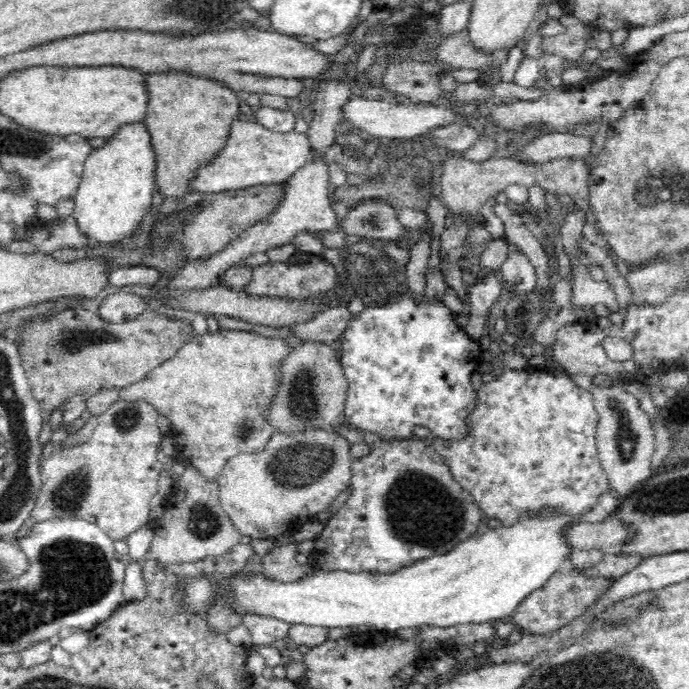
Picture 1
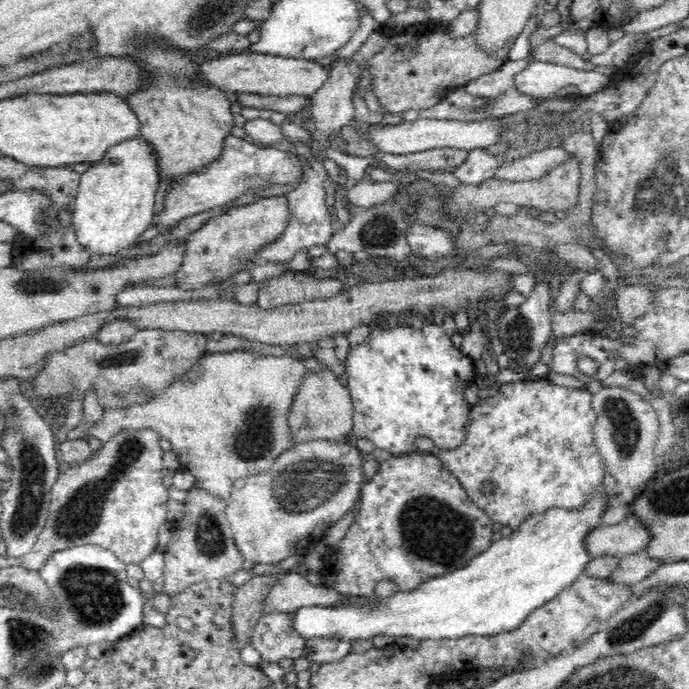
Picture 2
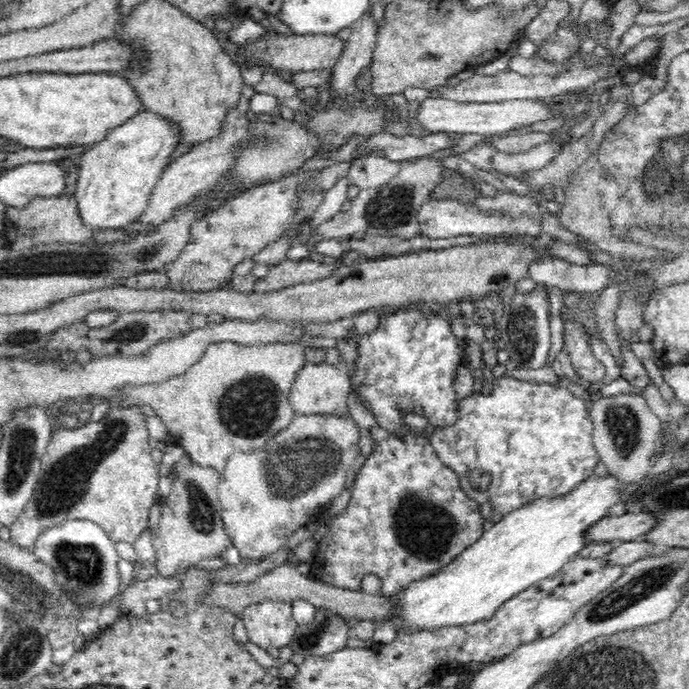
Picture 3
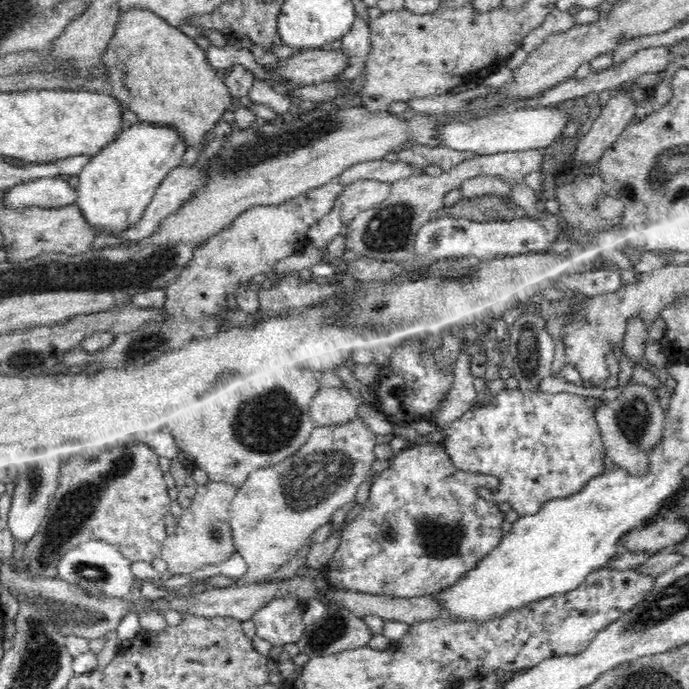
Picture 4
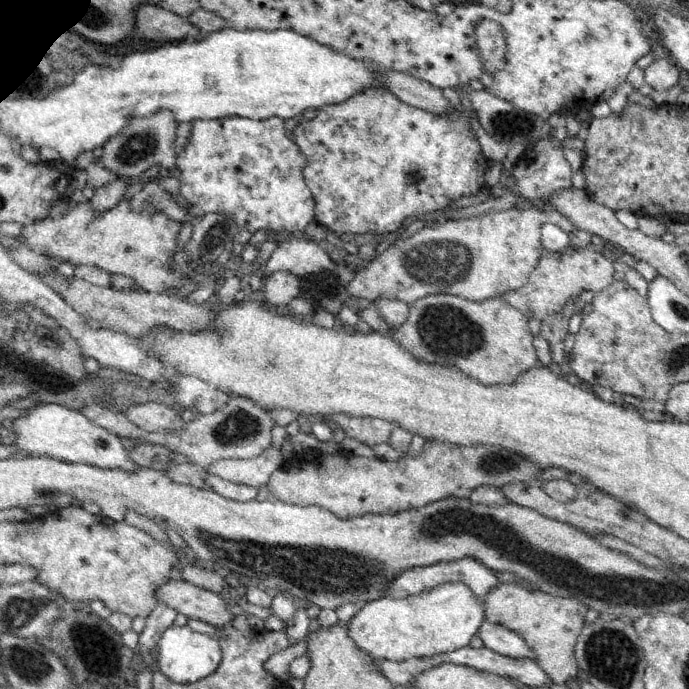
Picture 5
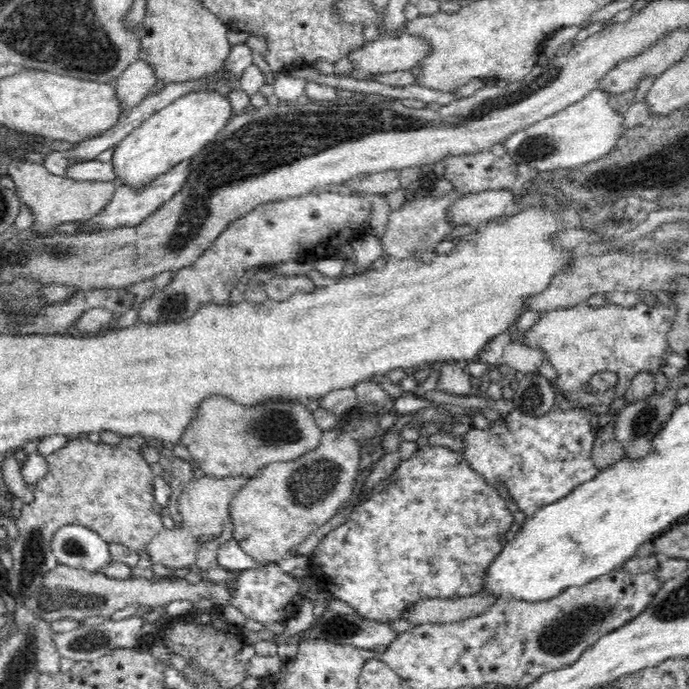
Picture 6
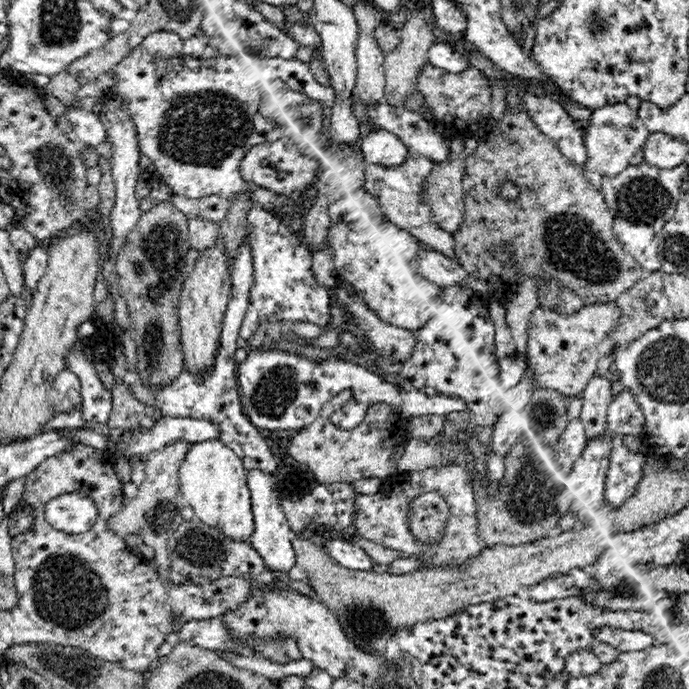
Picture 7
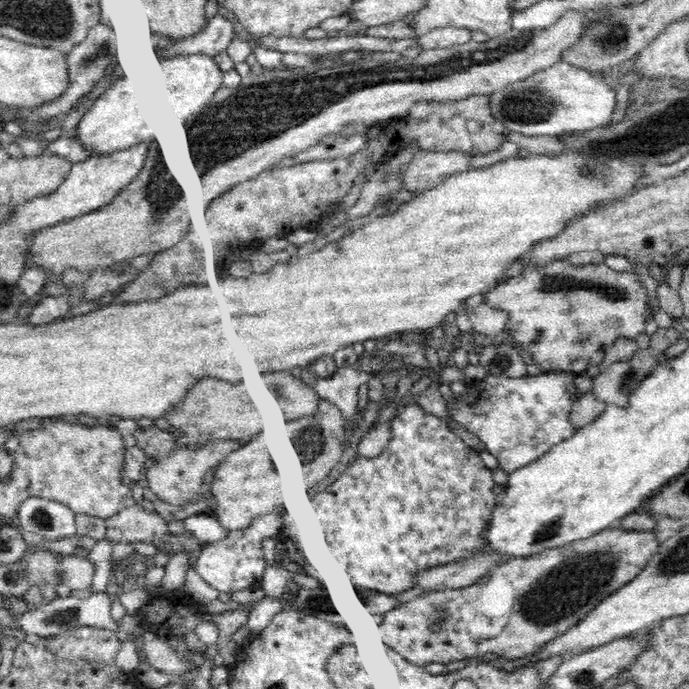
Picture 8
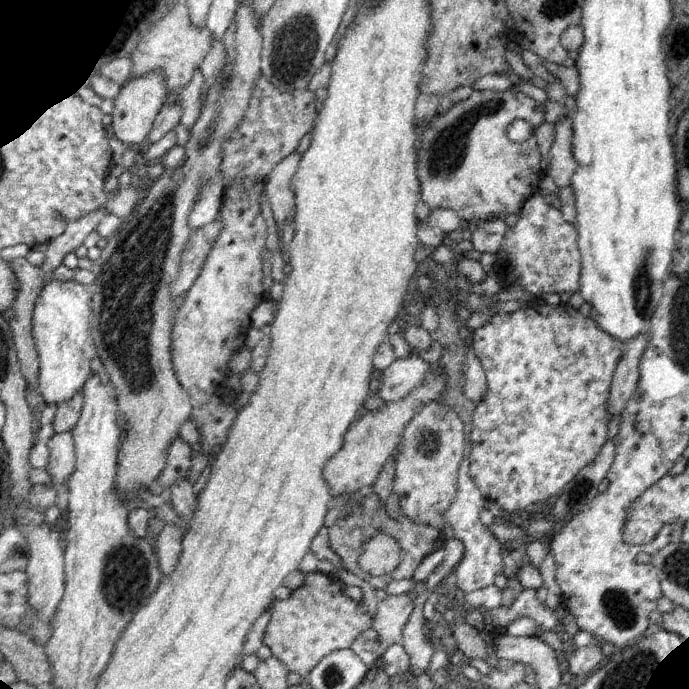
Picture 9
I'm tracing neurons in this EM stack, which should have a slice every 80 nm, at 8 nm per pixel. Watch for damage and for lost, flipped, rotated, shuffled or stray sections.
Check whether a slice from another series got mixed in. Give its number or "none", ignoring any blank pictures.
7

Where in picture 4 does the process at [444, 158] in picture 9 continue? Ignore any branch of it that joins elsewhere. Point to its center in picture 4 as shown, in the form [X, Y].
[606, 318]

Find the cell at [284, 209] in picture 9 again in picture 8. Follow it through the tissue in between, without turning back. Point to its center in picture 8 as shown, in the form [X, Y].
[426, 169]

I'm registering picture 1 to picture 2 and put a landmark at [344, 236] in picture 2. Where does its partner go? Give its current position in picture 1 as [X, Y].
[343, 222]

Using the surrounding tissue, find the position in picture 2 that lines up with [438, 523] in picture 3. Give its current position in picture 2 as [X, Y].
[451, 531]

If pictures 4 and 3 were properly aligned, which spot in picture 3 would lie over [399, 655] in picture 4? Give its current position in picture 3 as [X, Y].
[384, 656]

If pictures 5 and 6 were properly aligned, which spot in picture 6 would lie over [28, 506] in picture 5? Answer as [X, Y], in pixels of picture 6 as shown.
[561, 54]

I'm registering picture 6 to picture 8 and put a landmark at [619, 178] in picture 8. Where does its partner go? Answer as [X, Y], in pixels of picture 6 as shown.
[635, 213]

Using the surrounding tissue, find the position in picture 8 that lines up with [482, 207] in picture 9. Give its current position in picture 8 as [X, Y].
[519, 347]

